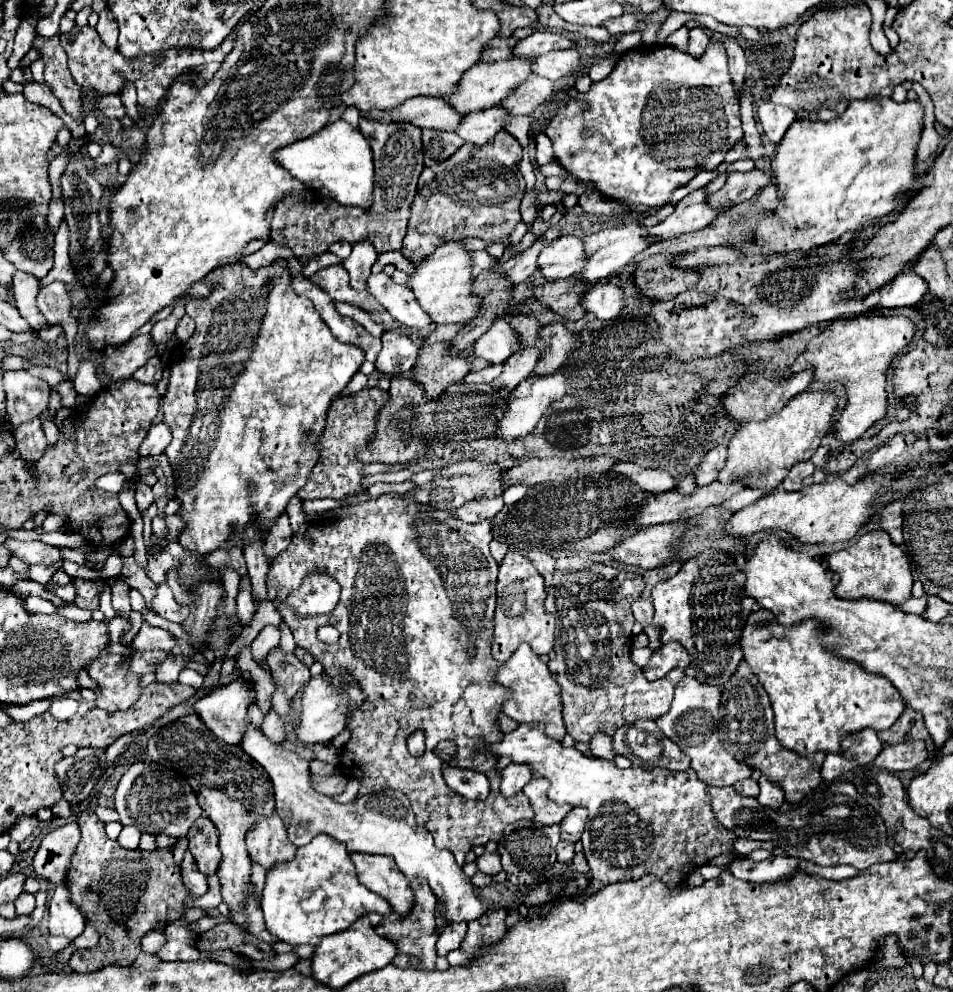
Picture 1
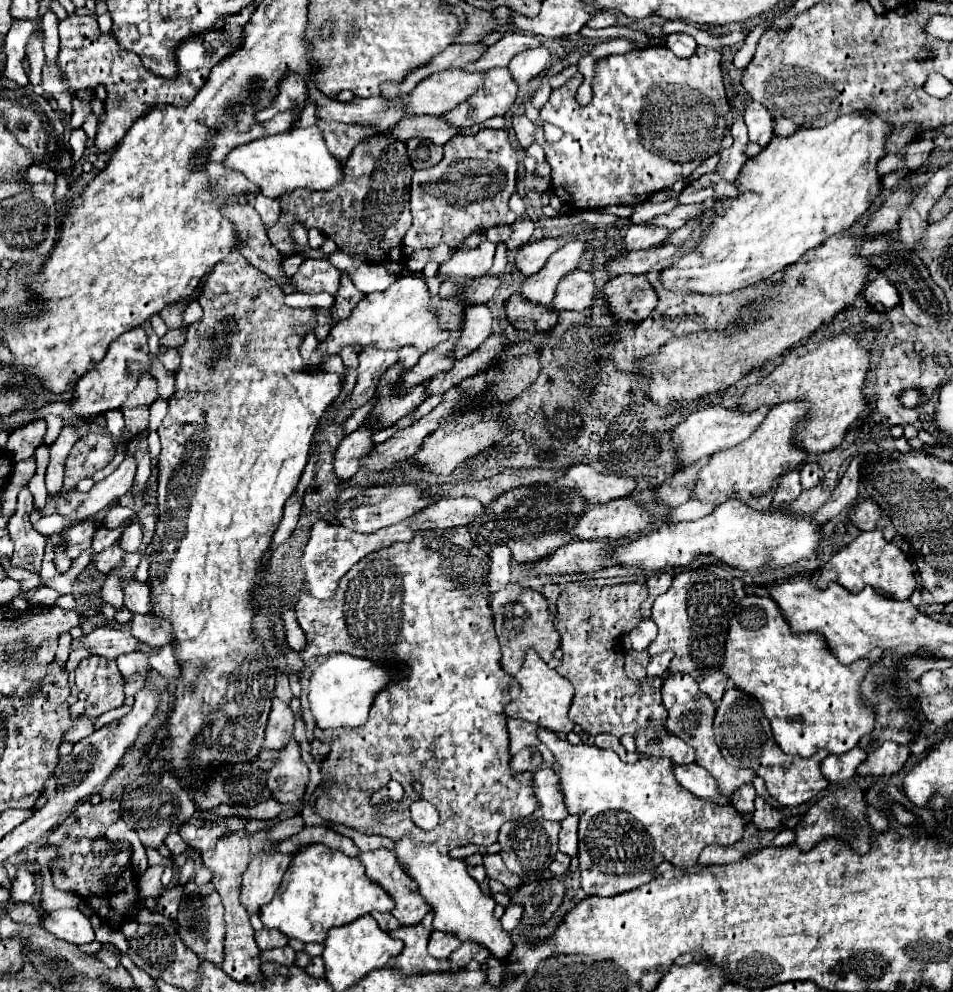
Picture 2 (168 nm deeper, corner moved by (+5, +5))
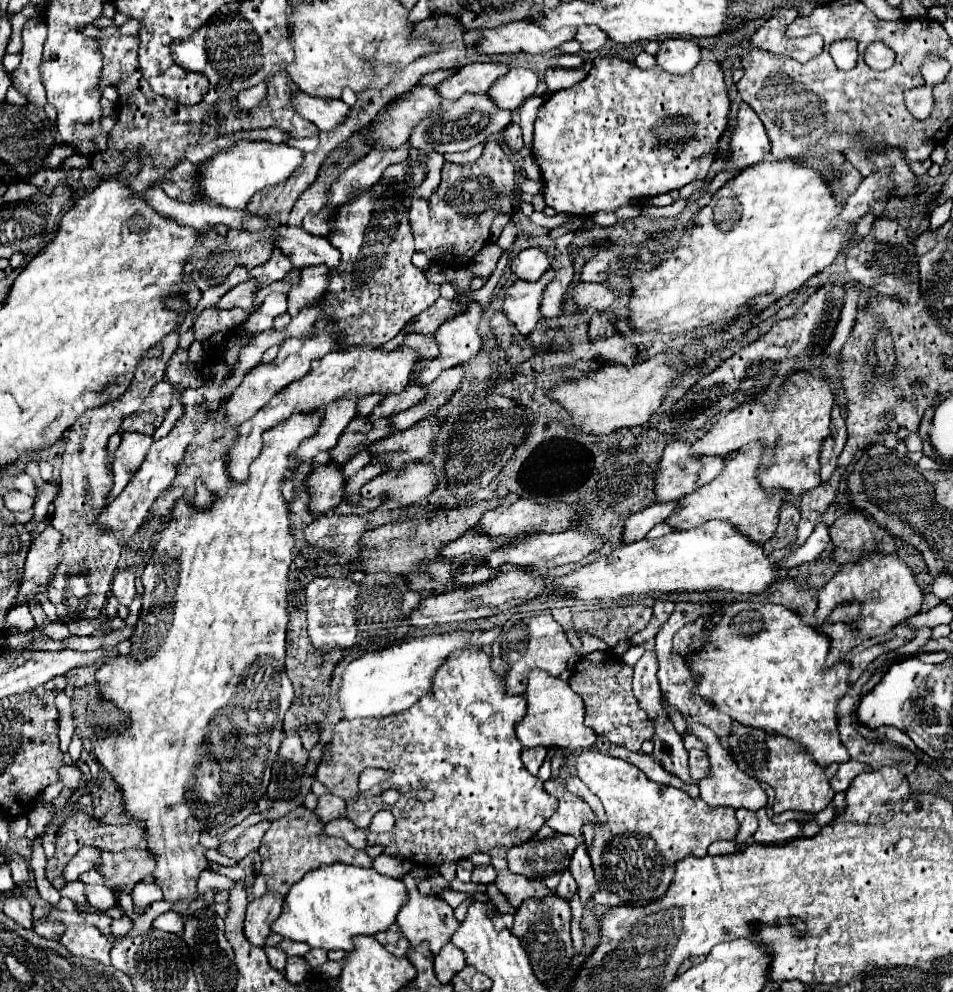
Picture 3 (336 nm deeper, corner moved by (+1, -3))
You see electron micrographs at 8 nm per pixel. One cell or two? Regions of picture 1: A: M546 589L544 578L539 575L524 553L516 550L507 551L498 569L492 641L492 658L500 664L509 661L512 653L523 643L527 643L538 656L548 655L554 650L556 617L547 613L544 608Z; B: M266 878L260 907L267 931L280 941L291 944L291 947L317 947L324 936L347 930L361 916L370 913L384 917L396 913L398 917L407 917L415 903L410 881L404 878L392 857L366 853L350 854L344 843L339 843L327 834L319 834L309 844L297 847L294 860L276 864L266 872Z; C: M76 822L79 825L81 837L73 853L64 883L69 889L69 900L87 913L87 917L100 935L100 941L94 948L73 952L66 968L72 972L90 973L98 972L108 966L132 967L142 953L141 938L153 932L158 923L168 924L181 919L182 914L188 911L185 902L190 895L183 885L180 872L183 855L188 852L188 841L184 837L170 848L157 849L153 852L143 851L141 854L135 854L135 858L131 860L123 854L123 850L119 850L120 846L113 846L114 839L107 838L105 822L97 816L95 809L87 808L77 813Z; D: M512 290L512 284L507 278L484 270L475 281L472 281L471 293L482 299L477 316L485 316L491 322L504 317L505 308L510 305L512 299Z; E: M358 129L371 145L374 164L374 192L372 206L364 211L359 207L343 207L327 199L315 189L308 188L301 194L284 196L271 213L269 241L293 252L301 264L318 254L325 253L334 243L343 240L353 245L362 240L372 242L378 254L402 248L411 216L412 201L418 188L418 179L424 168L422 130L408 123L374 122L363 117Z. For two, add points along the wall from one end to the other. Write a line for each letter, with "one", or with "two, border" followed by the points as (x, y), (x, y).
A: one
B: two, border (350, 854), (349, 857), (355, 868), (358, 880), (380, 895), (394, 912)
C: one
D: one
E: one

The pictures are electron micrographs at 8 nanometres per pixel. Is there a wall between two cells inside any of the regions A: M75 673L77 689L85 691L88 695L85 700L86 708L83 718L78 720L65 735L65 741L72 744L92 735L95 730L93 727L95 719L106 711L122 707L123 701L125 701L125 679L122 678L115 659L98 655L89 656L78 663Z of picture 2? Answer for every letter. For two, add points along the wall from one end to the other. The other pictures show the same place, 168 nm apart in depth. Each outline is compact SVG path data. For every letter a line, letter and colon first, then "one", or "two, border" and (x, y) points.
A: one

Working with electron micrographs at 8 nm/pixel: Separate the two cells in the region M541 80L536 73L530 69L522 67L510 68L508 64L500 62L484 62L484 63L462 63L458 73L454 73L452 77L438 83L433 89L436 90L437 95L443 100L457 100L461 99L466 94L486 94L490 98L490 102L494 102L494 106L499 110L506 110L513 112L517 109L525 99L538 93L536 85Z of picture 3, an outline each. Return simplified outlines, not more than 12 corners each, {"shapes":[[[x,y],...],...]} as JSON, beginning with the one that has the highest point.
{"shapes":[[[462,63],[433,89],[443,100],[485,94],[509,65]],[[513,67],[485,94],[499,110],[513,112],[538,93],[539,76]]]}

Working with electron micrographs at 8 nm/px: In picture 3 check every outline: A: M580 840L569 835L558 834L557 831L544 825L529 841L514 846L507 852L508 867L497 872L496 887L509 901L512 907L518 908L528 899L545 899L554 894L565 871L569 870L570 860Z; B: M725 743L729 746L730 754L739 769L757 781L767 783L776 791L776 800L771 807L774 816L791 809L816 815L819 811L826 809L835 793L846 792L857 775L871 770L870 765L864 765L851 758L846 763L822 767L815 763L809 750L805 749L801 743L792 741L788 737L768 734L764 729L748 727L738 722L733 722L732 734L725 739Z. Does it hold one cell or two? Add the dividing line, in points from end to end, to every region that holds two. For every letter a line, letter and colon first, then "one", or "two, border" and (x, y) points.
A: two, border (507, 867), (516, 874), (522, 874), (532, 880), (540, 880), (553, 893)
B: two, border (839, 764), (829, 780), (829, 785), (835, 792)

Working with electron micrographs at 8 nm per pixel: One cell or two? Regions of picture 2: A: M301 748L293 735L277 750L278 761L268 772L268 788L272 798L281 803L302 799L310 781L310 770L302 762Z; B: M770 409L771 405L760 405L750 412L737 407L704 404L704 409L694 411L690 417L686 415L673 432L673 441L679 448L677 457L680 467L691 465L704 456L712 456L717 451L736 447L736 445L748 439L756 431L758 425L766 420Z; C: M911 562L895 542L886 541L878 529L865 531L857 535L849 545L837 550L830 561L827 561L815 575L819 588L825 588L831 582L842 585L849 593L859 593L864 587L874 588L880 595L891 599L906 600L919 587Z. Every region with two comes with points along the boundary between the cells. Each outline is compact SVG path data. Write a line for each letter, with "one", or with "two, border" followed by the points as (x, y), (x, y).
A: one
B: one
C: one

